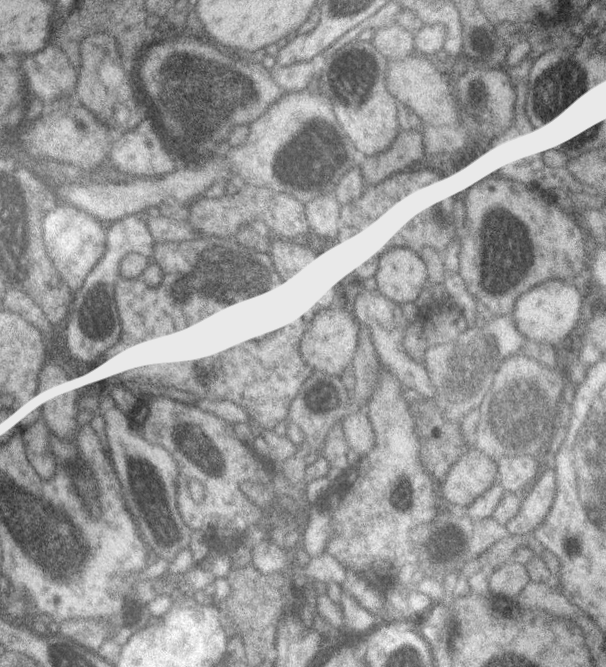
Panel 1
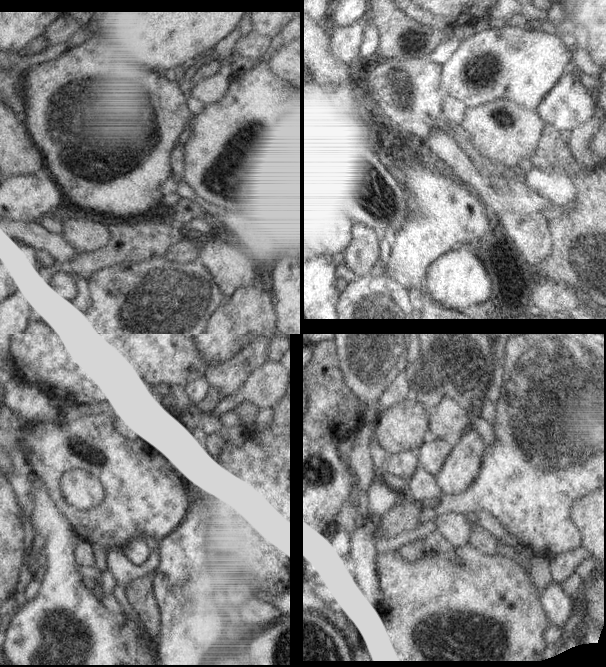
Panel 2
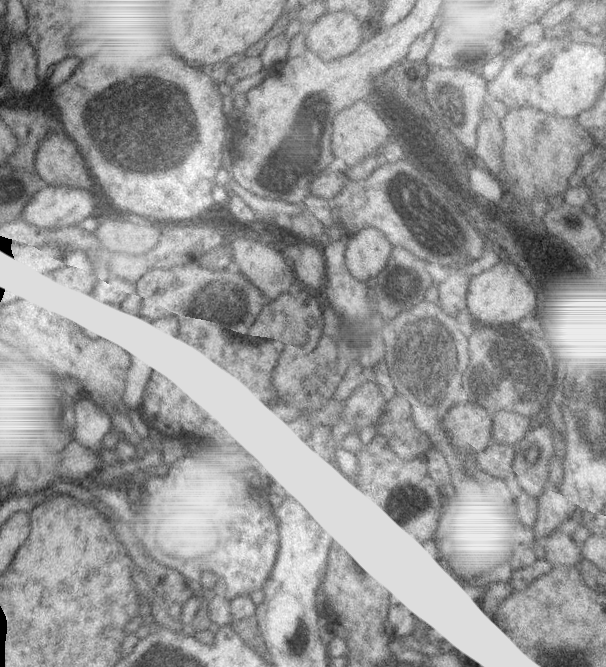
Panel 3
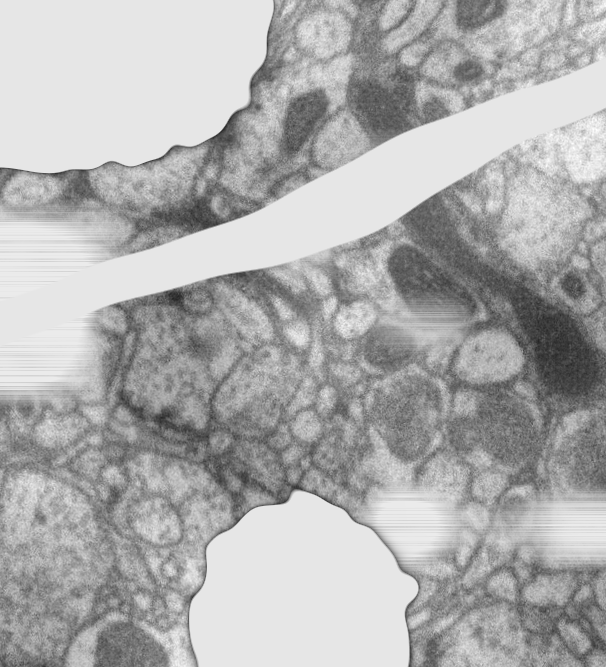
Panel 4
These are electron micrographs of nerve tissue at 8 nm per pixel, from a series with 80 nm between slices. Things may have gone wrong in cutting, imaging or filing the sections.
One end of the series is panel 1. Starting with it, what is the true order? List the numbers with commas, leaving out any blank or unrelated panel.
1, 2, 3, 4

